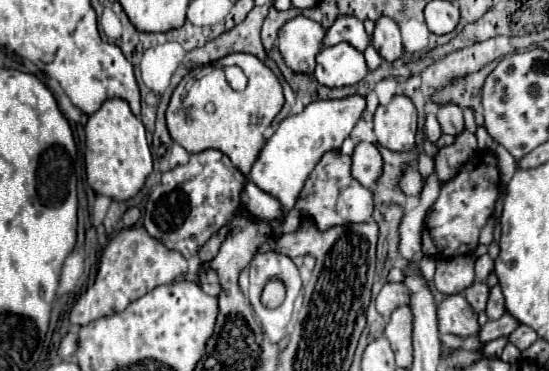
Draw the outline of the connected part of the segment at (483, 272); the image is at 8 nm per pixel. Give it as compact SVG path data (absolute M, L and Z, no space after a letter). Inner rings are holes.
M482 255L476 259L476 279L478 281L486 281L492 269L494 269L494 261L490 255Z

